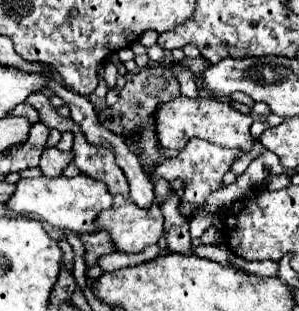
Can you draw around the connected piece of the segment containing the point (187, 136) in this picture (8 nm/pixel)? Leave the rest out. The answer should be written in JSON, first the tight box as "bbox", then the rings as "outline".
{"bbox":[157,96,255,158],"outline":[[[179,96],[177,100],[171,100],[169,104],[161,104],[157,110],[157,136],[159,144],[163,148],[173,148],[173,150],[183,150],[191,138],[205,138],[209,142],[221,144],[225,148],[241,150],[237,158],[243,154],[251,152],[255,138],[251,136],[249,128],[253,124],[253,118],[241,112],[235,112],[229,102],[219,102],[213,98],[187,98]]]}

